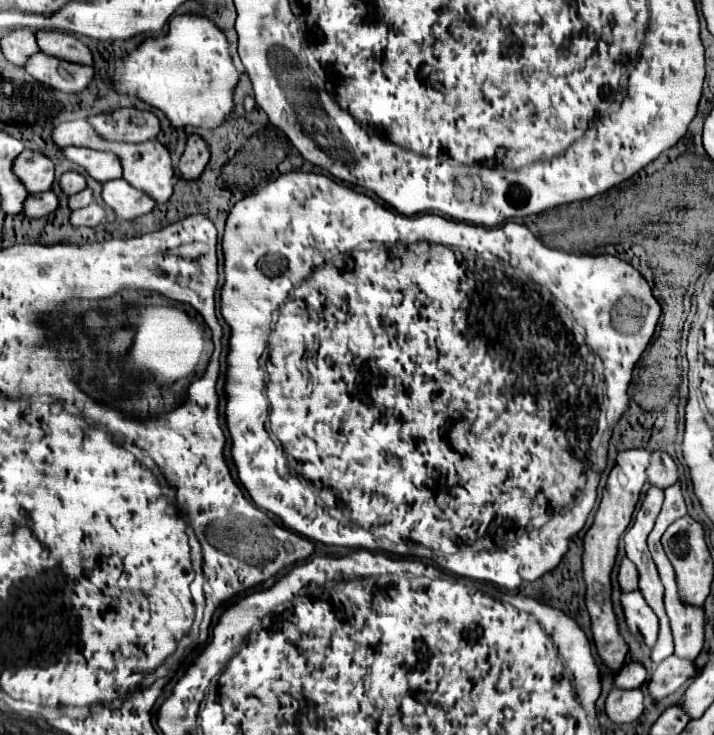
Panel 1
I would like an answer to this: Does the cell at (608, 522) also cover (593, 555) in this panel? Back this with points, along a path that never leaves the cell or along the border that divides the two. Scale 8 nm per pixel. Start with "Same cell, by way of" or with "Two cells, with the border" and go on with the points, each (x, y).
Same cell, by way of (599, 538)

